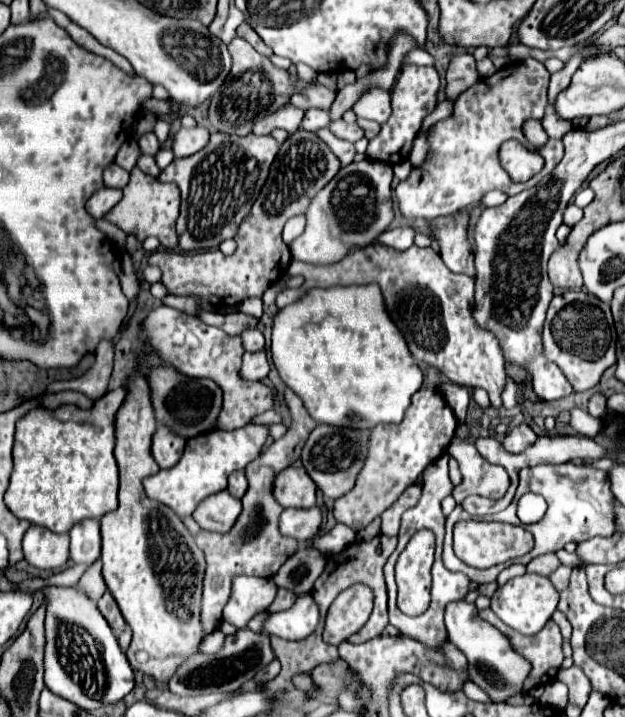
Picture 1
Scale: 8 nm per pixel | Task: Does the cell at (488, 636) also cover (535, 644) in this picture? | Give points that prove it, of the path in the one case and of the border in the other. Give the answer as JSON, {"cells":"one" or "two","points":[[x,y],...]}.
{"cells":"two","points":[[480,611],[479,616],[483,617],[502,633],[505,633],[510,638],[514,649],[520,655],[523,655],[523,658],[530,660],[531,672]]}

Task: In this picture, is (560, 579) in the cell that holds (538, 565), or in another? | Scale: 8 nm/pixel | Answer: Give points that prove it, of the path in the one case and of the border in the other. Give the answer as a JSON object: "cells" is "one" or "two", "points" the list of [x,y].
{"cells":"two","points":[[549,576],[552,575],[552,573],[555,573],[558,570],[558,567],[560,567],[561,565]]}

